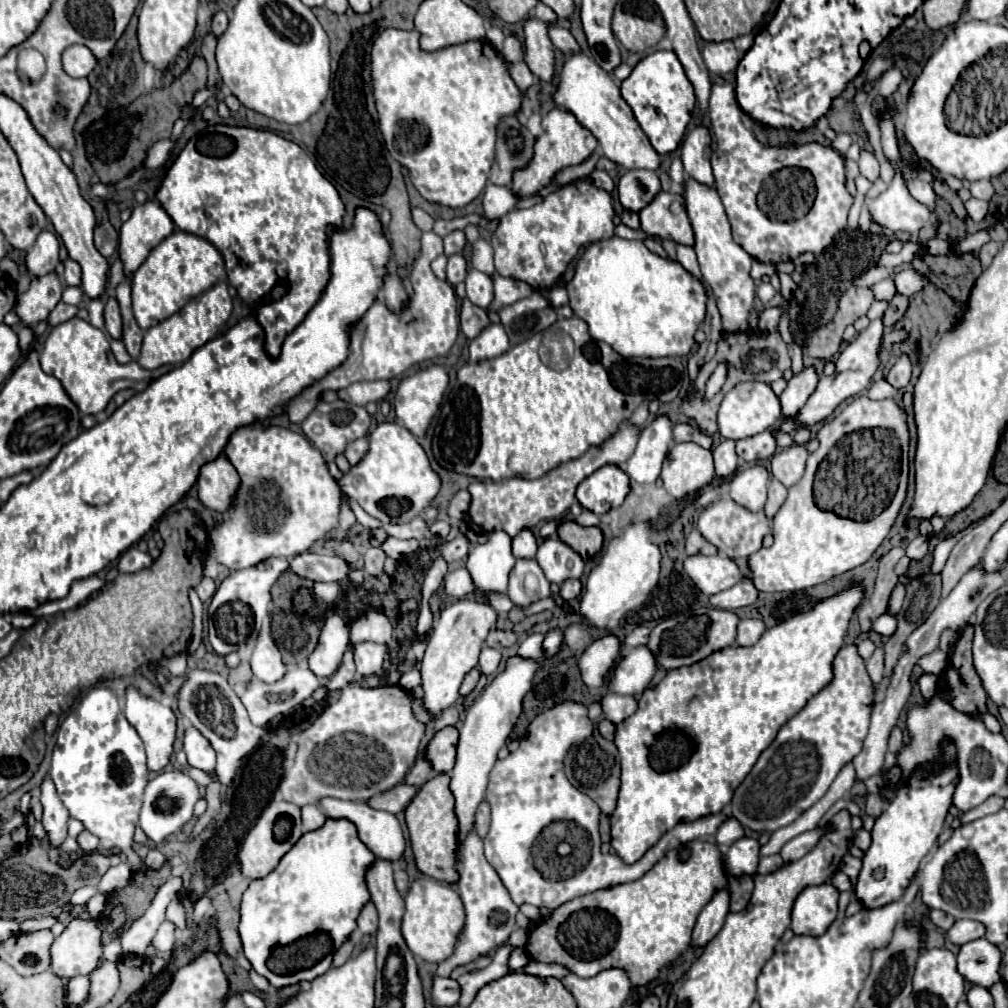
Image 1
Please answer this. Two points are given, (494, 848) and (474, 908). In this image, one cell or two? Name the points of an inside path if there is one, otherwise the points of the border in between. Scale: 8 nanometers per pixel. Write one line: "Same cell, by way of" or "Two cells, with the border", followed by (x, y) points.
Two cells, with the border (484, 838), (484, 855), (487, 862), (491, 864), (499, 875), (501, 882), (503, 882), (508, 893), (511, 895), (511, 900), (519, 907)

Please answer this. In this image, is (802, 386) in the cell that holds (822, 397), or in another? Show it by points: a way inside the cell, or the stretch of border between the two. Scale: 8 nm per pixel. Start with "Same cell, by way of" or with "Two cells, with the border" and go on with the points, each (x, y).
Two cells, with the border (780, 419), (795, 418), (795, 416), (799, 415), (801, 408), (805, 406), (811, 394), (815, 392), (820, 377)

